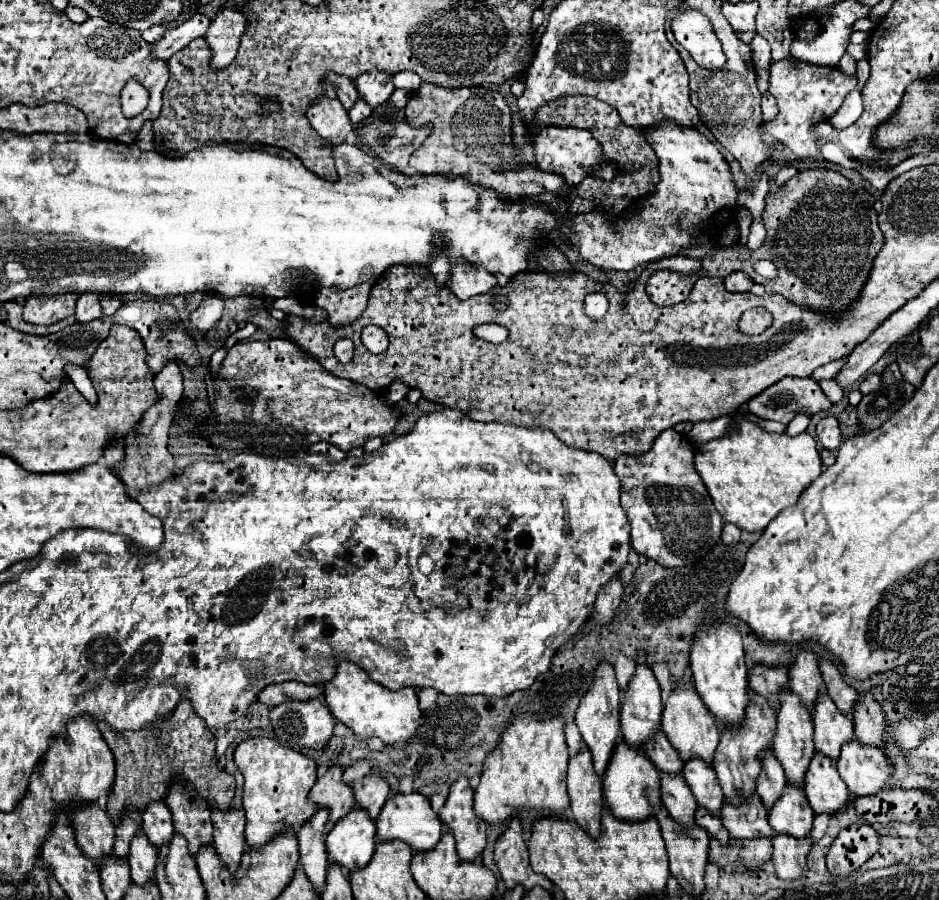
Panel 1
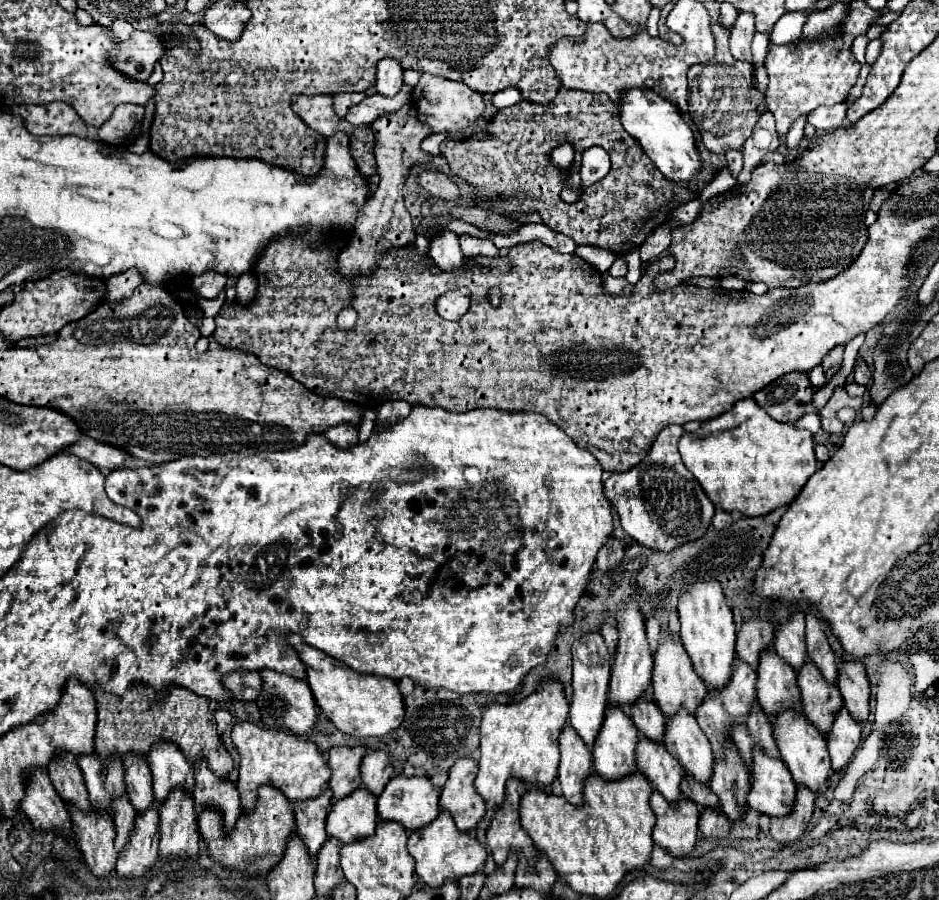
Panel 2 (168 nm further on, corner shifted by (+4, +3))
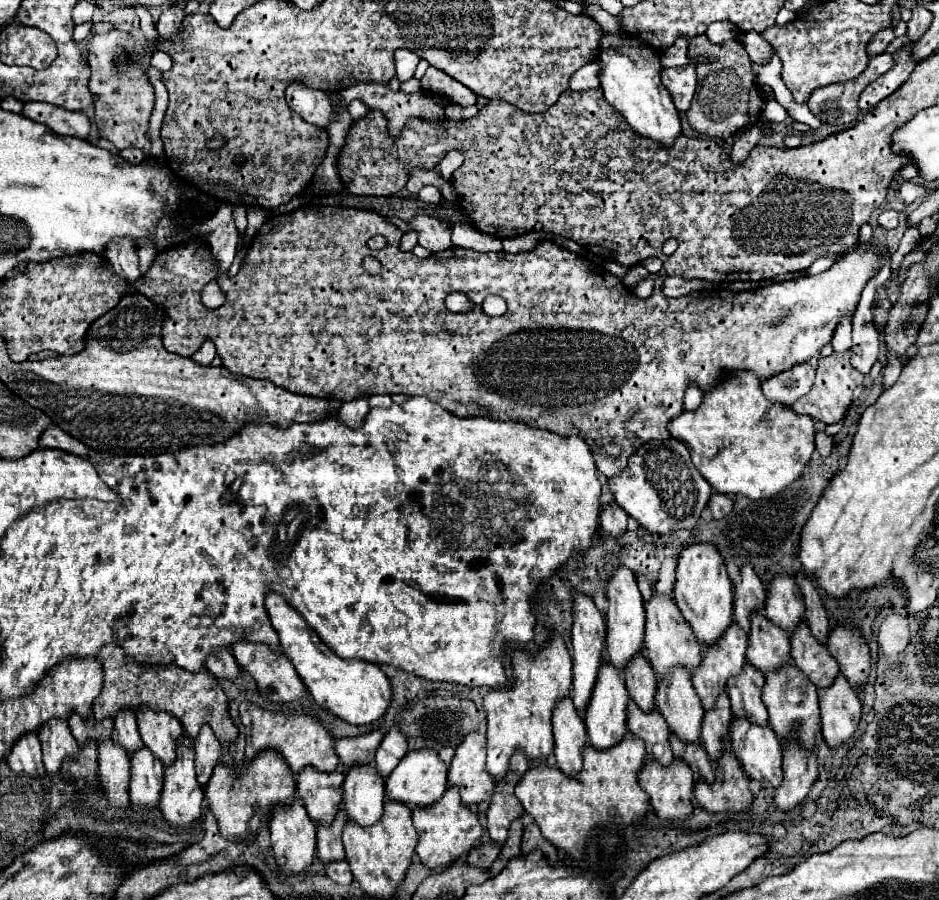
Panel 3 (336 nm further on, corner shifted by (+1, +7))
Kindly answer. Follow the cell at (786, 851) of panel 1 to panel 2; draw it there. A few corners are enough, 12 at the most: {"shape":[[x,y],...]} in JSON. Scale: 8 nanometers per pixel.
{"shape":[[798,784],[792,812],[770,818],[772,838],[798,840],[814,812],[816,792]]}

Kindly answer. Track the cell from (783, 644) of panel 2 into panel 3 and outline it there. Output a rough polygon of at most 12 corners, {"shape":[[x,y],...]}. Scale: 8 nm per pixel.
{"shape":[[791,576],[771,582],[765,616],[787,634],[805,622]]}

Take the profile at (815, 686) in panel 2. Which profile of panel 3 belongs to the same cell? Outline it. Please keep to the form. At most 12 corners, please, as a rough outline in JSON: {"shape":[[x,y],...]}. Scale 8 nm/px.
{"shape":[[807,624],[791,634],[791,658],[817,688],[829,688],[839,664]]}

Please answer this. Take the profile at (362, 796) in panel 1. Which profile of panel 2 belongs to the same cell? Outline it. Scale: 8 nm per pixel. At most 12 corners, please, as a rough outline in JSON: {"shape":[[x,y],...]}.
{"shape":[[370,752],[362,760],[362,786],[380,796],[392,778],[388,752]]}

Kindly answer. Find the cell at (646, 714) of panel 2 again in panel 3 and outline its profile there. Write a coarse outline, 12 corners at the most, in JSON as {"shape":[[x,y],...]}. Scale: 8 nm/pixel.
{"shape":[[643,654],[625,670],[631,700],[651,712],[657,676]]}

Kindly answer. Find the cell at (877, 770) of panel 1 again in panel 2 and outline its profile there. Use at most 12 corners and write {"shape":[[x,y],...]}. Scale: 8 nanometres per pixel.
{"shape":[[846,708],[824,734],[834,772],[850,762],[862,724]]}

